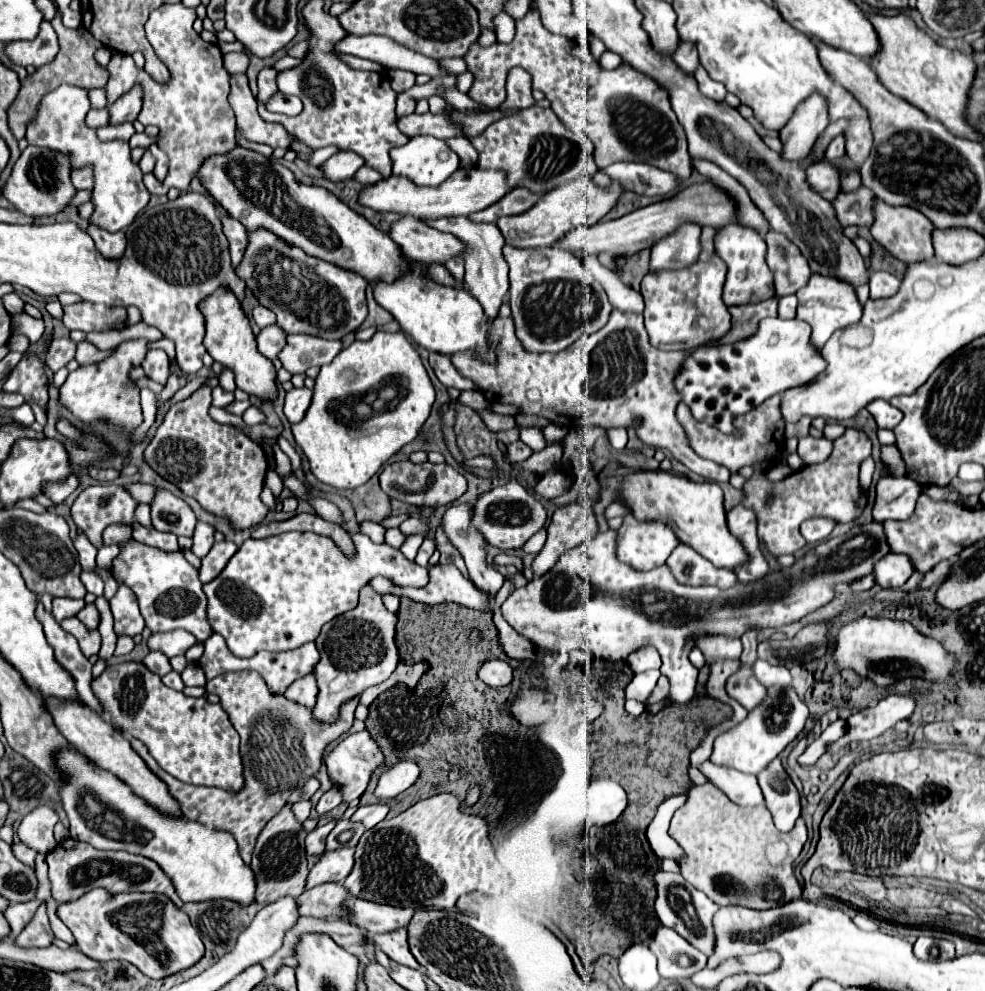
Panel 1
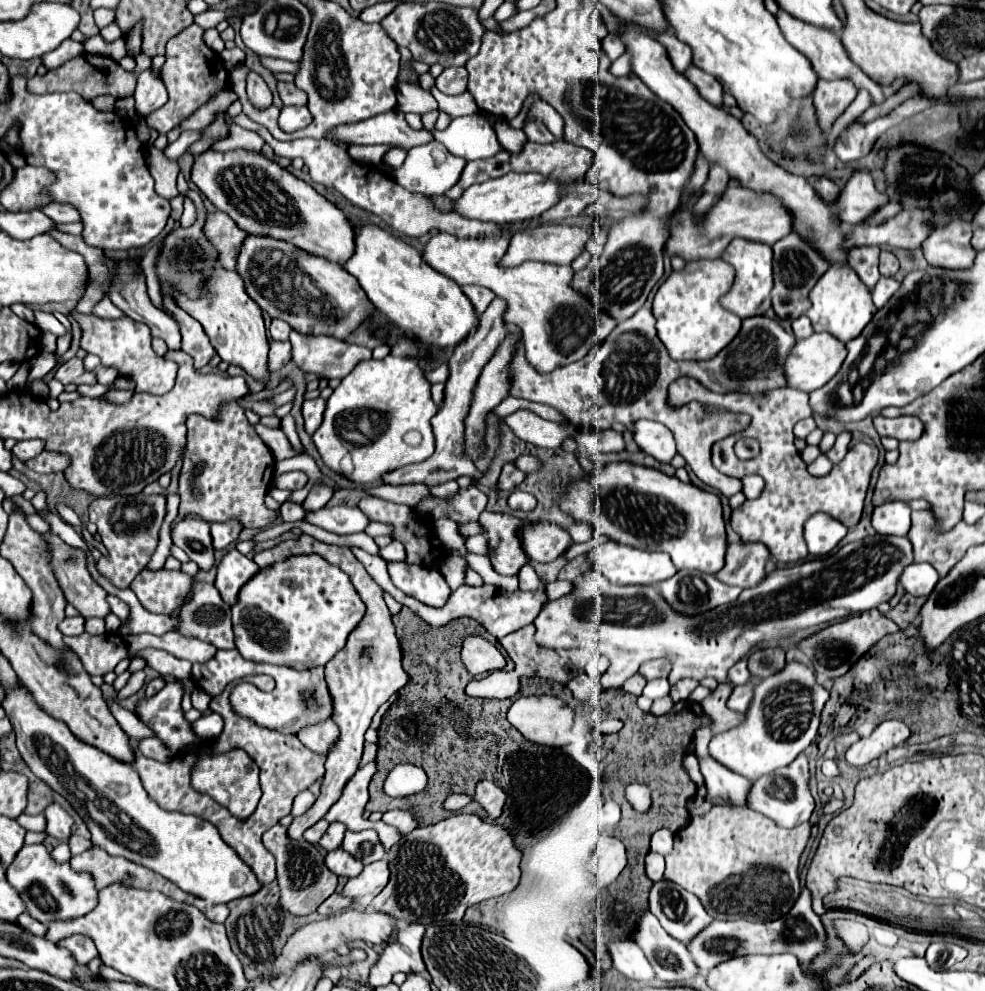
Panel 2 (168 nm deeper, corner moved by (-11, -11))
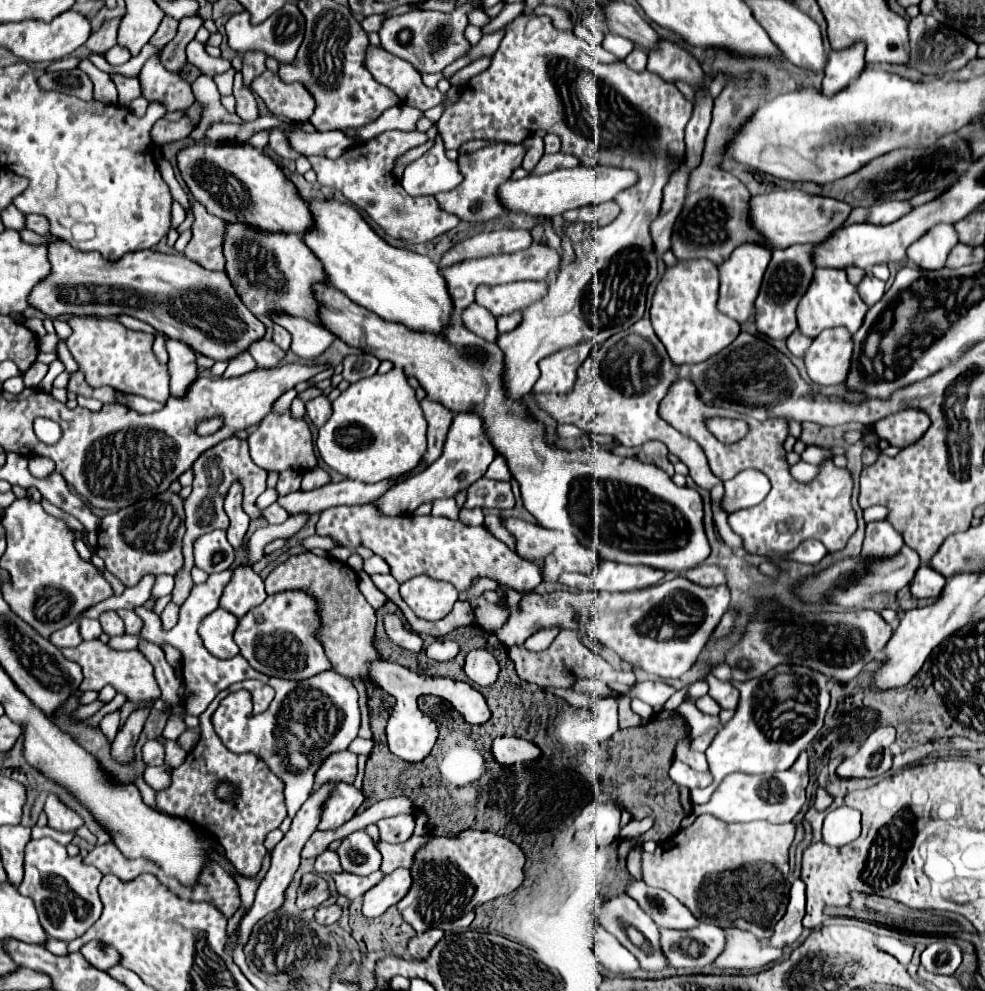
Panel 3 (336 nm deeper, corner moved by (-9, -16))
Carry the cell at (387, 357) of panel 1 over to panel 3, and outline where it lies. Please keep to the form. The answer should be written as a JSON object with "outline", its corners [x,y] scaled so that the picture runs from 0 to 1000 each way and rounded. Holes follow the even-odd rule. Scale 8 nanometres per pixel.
{"outline":[[[406,371],[355,387],[337,406],[337,414],[333,428],[323,436],[321,450],[327,464],[355,484],[380,488],[412,478],[432,456],[432,422]]]}

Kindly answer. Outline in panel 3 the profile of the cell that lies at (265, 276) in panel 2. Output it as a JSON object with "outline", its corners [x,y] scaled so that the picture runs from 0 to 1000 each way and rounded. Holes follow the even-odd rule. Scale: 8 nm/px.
{"outline":[[[229,224],[225,252],[229,262],[227,272],[238,293],[258,319],[290,315],[325,327],[321,319],[323,305],[317,299],[317,287],[321,283],[331,283],[331,276],[327,274],[323,260],[315,254],[315,250],[311,250],[303,236],[266,234],[244,224]]]}

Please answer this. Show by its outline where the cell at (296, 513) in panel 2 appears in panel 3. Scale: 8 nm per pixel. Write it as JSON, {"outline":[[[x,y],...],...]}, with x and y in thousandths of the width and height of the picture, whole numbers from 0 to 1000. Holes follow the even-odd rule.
{"outline":[[[278,507],[276,511],[266,515],[266,521],[272,525],[272,529],[286,529],[294,519],[282,507]]]}

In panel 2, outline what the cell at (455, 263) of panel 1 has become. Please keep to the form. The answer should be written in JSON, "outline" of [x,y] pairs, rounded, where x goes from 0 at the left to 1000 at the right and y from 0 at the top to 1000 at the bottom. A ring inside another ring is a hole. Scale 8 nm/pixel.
{"outline":[[[471,288],[469,294],[473,296],[473,300],[479,304],[481,312],[485,318],[489,318],[489,314],[497,308],[497,304],[502,302],[502,296],[493,290],[487,290],[487,288]]]}

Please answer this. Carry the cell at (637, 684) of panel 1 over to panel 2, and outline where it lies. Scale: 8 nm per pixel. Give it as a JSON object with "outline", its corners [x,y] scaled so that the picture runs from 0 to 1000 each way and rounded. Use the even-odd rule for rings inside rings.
{"outline":[[[664,685],[664,687],[658,687],[658,689],[656,689],[652,701],[664,707],[664,705],[670,705],[670,703],[678,701],[678,697],[680,697],[678,685]]]}

